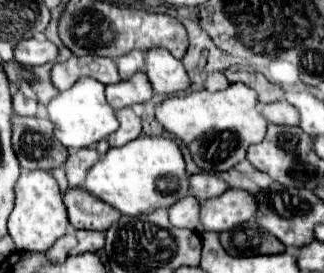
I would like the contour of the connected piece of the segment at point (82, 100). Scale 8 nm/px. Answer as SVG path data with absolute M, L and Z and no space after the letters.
M79 77L71 89L57 93L47 103L47 113L55 125L55 139L61 141L67 149L91 147L93 143L113 133L119 125L115 119L115 111L105 101L105 85L91 77Z

